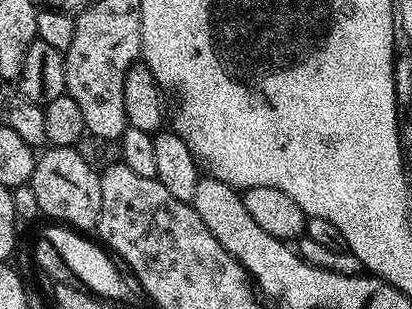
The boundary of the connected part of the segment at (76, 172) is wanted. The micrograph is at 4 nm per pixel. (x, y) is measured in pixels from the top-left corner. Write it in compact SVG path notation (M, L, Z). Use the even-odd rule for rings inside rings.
M70 146L47 148L42 153L38 155L35 170L29 181L33 188L33 196L37 196L40 215L48 214L51 217L49 219L66 224L79 232L94 231L101 212L100 171L85 164L78 149Z

